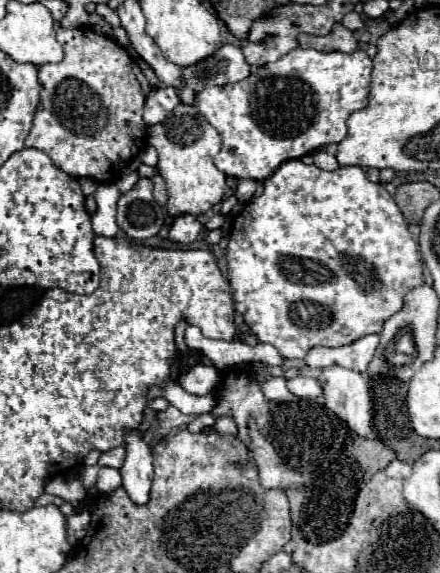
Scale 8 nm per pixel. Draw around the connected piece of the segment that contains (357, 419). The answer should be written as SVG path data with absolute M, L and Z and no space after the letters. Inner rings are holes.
M329 366L317 378L323 388L325 406L335 412L347 426L359 434L371 434L371 396L369 382L355 370L343 366Z

